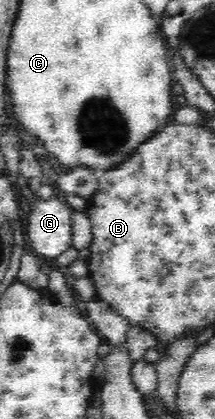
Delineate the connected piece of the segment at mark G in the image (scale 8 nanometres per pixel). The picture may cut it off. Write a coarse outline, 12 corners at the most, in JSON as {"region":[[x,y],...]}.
{"region":[[35,198],[26,246],[56,258],[73,245],[73,209]]}

